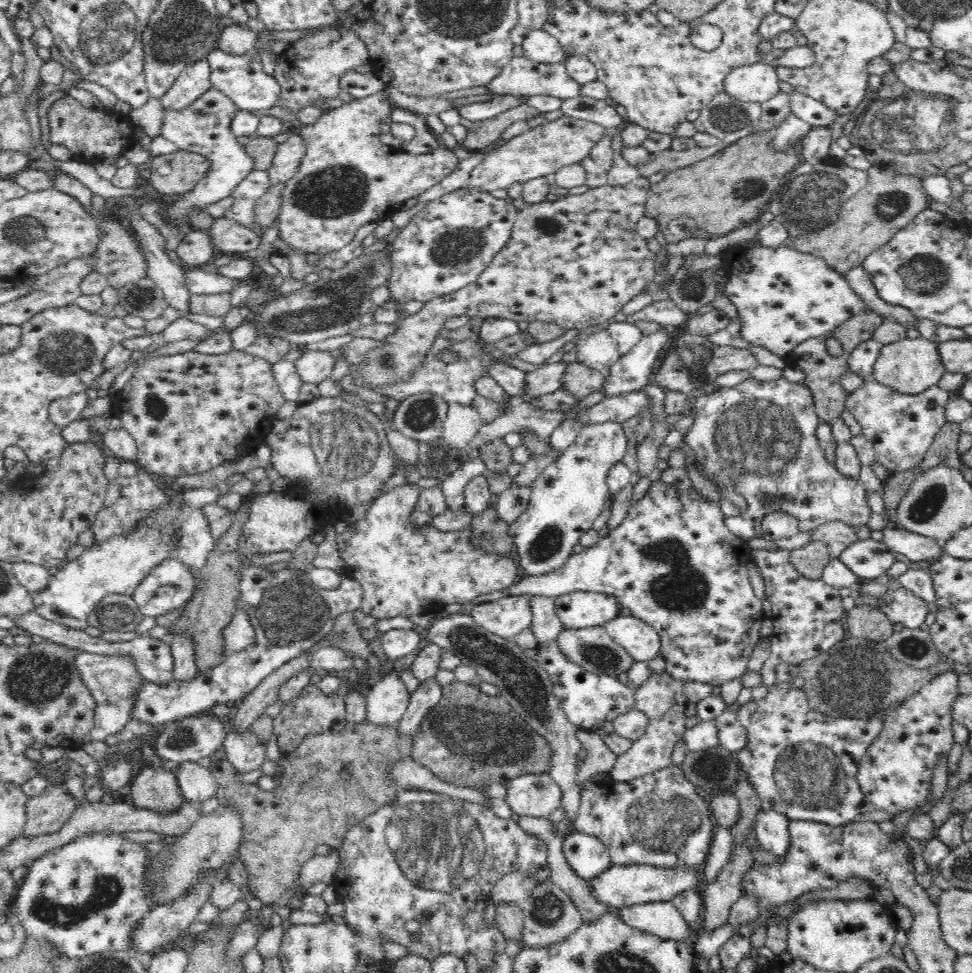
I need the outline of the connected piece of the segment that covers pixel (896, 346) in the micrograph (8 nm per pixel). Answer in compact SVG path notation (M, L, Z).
M922 336L918 338L906 337L903 340L889 343L880 350L872 366L870 378L885 388L893 389L898 394L920 394L931 386L937 385L945 373L938 355L938 345Z

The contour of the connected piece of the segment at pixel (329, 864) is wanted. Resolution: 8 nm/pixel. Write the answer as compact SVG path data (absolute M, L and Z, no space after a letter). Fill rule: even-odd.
M332 847L332 852L326 856L315 854L304 863L300 872L300 885L304 887L304 893L316 882L324 882L326 885L334 883L334 876L340 866L340 848Z

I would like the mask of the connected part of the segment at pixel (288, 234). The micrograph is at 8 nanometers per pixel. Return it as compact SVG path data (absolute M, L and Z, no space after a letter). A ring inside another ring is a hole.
M384 91L376 92L373 95L359 98L358 100L354 99L350 102L345 102L342 106L333 109L327 109L322 112L322 115L319 119L309 125L305 125L304 128L300 128L298 132L301 137L301 141L305 144L305 153L301 156L299 166L297 171L284 183L284 186L280 191L280 211L278 211L278 239L282 240L286 246L290 246L292 250L300 250L300 252L305 252L308 254L318 254L324 256L326 254L332 253L334 251L341 250L350 242L355 240L356 234L359 232L359 229L362 226L368 225L369 223L380 221L381 219L390 218L392 215L395 215L396 212L401 211L401 207L406 200L410 198L416 198L416 196L422 194L428 188L432 188L434 184L442 182L448 174L454 174L460 166L460 158L456 156L454 150L447 149L446 146L434 150L430 154L421 154L421 155L412 155L406 153L401 148L394 148L388 145L384 145L380 142L381 134L381 124L388 120L388 116L391 113L391 110L395 107L392 101L386 96Z

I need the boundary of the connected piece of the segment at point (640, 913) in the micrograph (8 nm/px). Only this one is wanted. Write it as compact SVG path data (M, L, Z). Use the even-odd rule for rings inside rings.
M671 900L634 903L632 906L623 906L619 914L628 925L665 939L688 942L688 936L692 933L688 921Z

